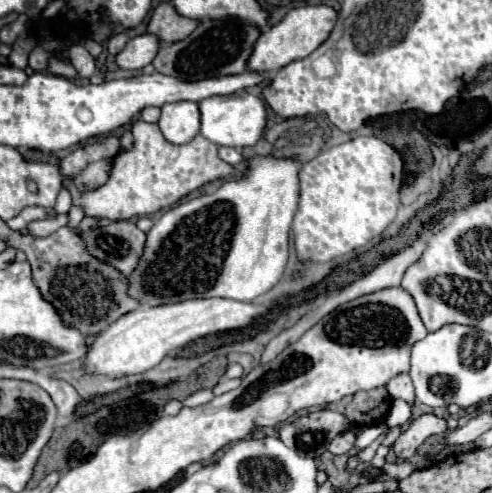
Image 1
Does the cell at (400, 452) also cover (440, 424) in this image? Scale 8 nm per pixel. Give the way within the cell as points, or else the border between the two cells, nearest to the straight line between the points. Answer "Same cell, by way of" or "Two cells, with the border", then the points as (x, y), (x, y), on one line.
Same cell, by way of (398, 451), (409, 434)

